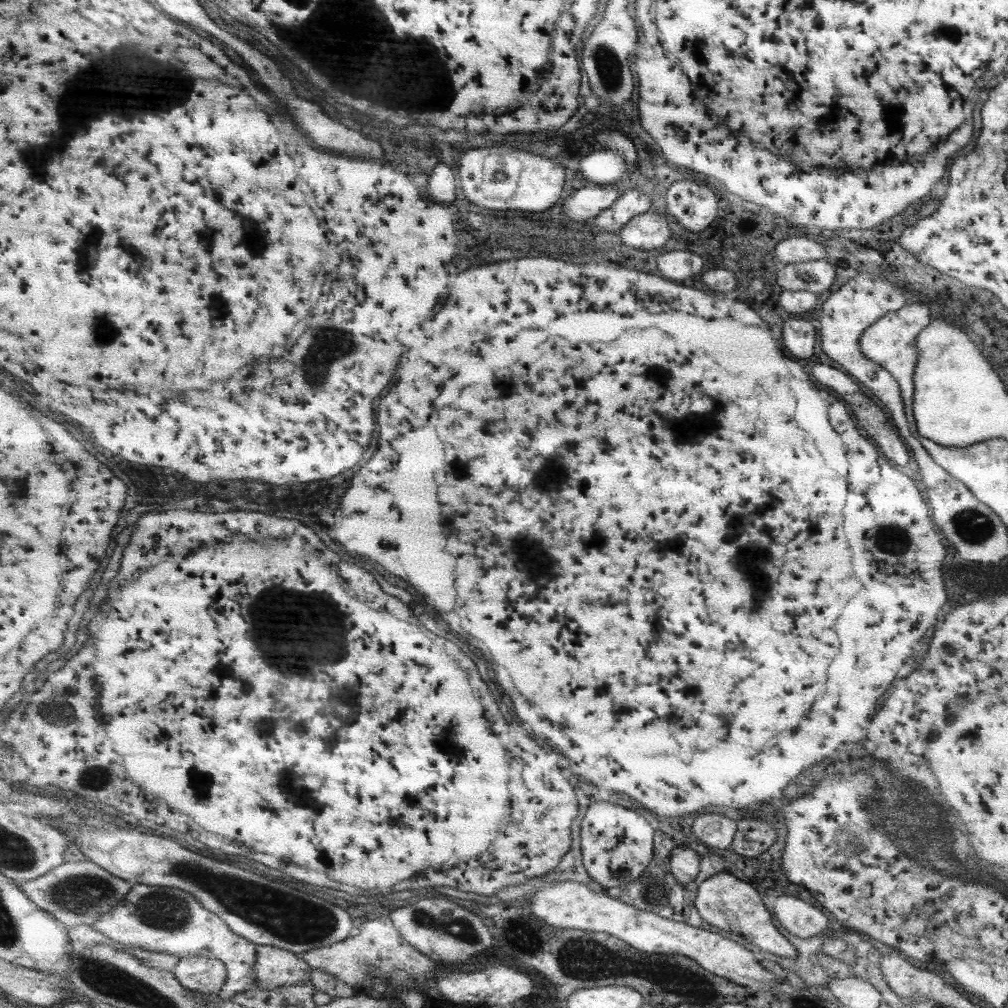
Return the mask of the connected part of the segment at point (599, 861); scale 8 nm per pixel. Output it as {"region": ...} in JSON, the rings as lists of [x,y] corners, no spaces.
{"region":[[[597,802],[587,812],[581,828],[585,868],[589,870],[589,874],[593,874],[593,880],[607,888],[637,880],[649,868],[655,856],[653,854],[655,828],[641,814],[635,814],[629,808],[611,802]]]}

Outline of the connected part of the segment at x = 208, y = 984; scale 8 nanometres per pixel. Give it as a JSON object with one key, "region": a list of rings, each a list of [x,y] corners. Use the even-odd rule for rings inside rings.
{"region":[[[206,955],[189,956],[181,959],[173,972],[189,990],[214,996],[227,993],[227,968],[220,959]]]}

